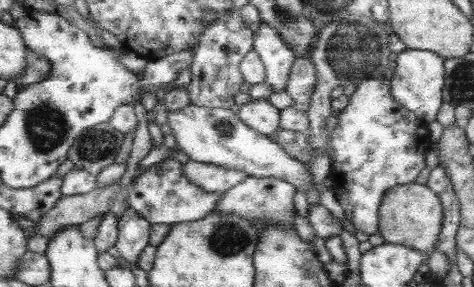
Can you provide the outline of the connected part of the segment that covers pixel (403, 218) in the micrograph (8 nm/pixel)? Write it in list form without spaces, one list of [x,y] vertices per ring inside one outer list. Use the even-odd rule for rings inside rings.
[[[409,183],[408,185],[395,185],[384,194],[379,209],[379,232],[386,243],[406,246],[420,253],[428,254],[428,258],[437,250],[437,242],[443,226],[443,206],[440,198],[432,192],[431,188],[422,184]]]

